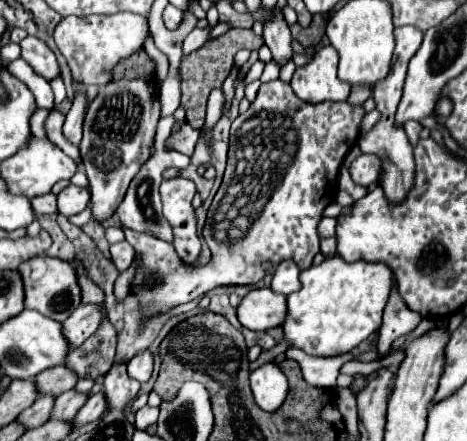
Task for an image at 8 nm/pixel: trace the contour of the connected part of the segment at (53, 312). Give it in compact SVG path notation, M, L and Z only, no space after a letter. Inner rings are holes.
M36 255L28 261L24 261L18 271L24 279L24 293L26 293L26 309L40 311L42 315L54 319L54 321L66 321L70 313L82 303L80 299L80 285L76 277L76 269L70 261L62 261L48 255Z

